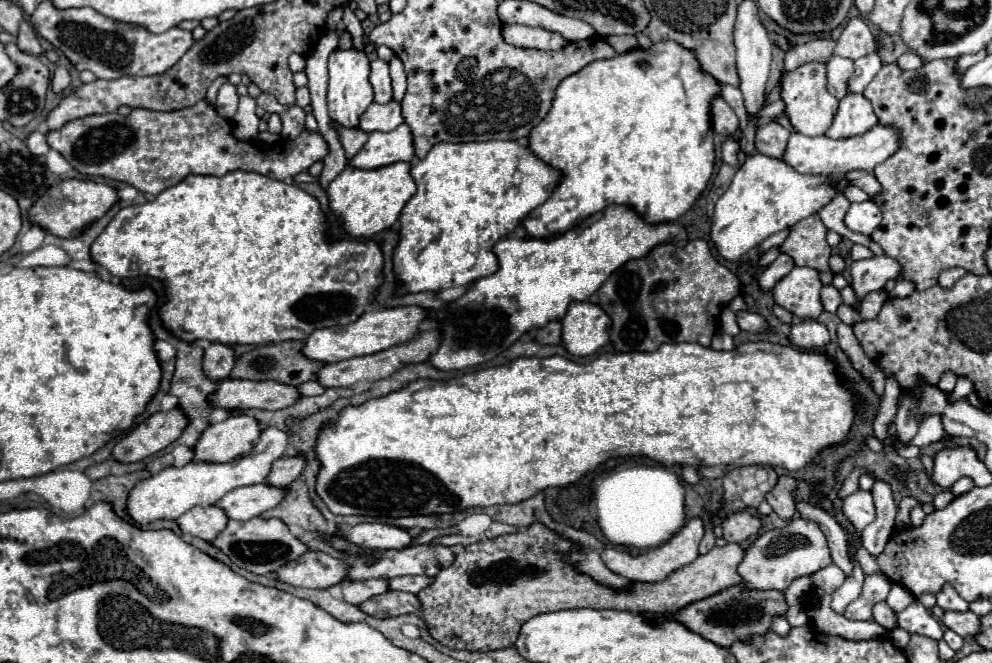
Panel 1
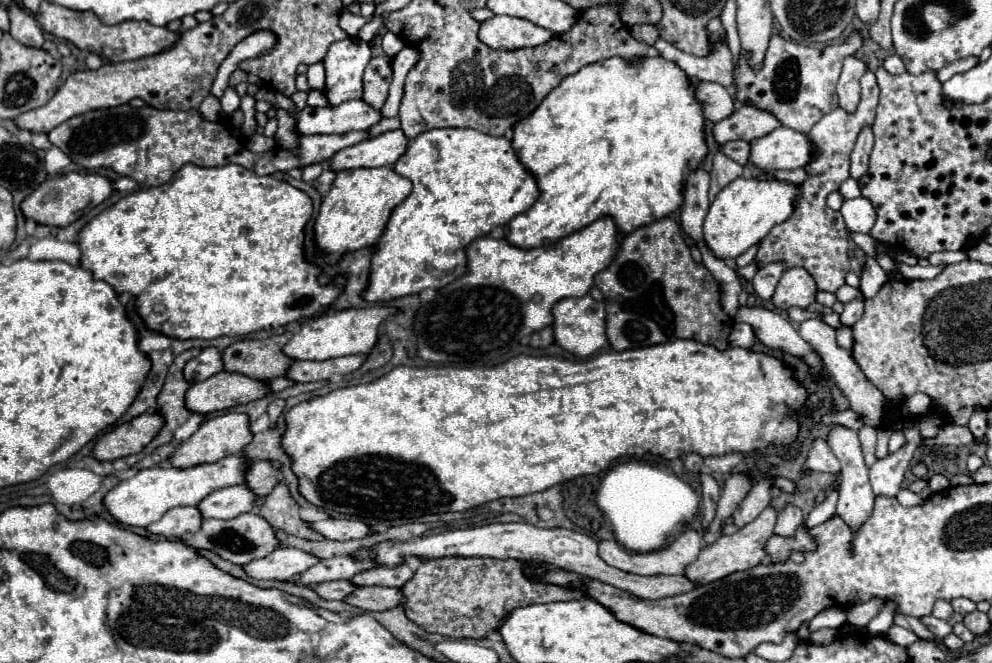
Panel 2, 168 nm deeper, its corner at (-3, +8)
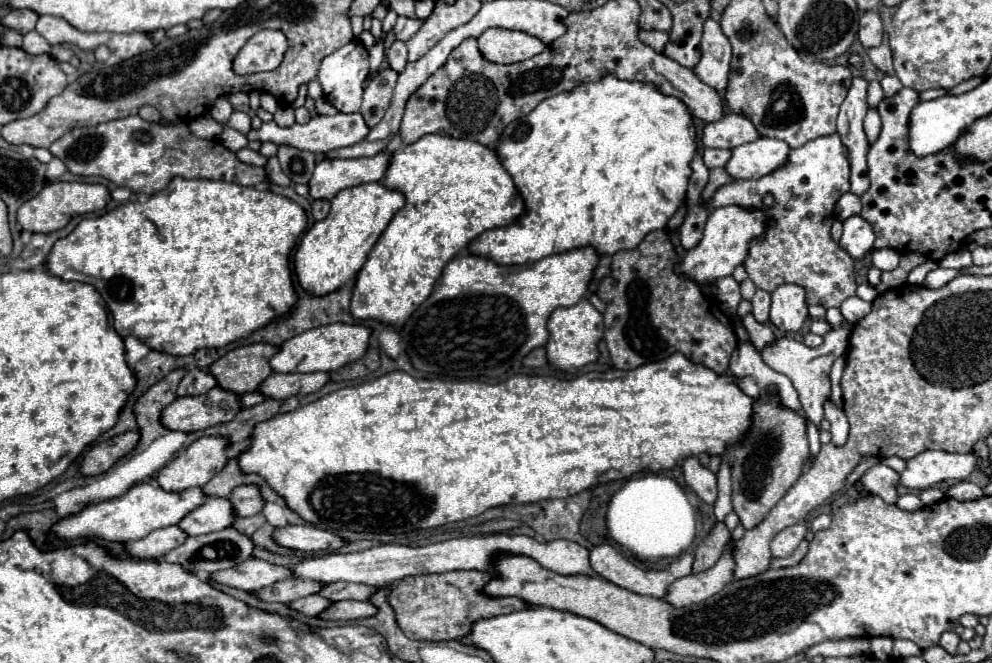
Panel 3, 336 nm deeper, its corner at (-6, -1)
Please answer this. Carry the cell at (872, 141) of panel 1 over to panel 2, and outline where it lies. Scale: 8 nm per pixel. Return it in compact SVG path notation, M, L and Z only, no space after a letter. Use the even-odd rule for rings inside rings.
M779 126L751 142L749 162L759 170L795 170L811 160L811 150L805 134Z

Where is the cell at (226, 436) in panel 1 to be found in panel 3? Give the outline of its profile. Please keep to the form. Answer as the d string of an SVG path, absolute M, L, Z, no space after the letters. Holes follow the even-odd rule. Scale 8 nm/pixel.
M204 435L188 449L184 447L166 467L160 469L156 481L166 491L184 491L190 487L204 487L228 463L226 449L230 441L222 435Z

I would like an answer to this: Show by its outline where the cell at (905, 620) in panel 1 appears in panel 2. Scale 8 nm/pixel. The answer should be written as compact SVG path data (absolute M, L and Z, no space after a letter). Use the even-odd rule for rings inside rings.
M925 616L925 618L921 618L921 622L923 622L937 638L945 638L947 634L953 632L953 626L951 626L947 620L939 620L939 618L935 618L935 616Z

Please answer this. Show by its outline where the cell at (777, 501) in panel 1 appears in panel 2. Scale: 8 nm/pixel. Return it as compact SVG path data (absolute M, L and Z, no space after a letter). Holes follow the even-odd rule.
M787 506L787 508L783 508L783 512L779 512L773 534L789 538L789 536L795 534L797 528L801 528L801 524L803 524L803 514L801 514L801 510L799 510L797 506Z

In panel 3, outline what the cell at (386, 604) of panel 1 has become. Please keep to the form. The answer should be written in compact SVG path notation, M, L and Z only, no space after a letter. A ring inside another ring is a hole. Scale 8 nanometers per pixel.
M338 601L330 605L318 617L332 619L332 621L350 621L350 619L364 619L378 613L378 607L370 601Z

